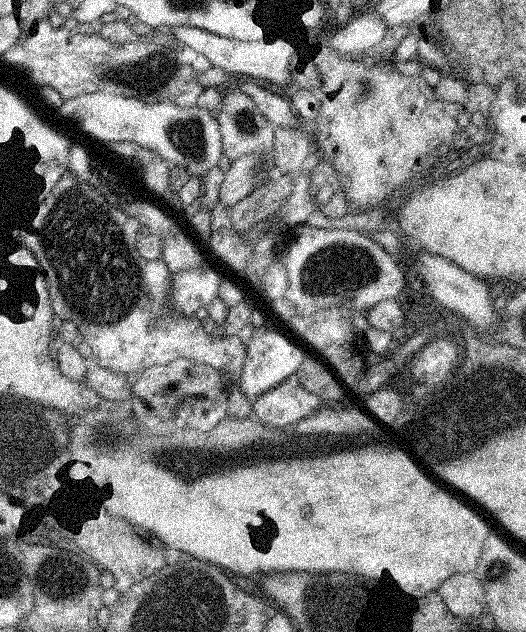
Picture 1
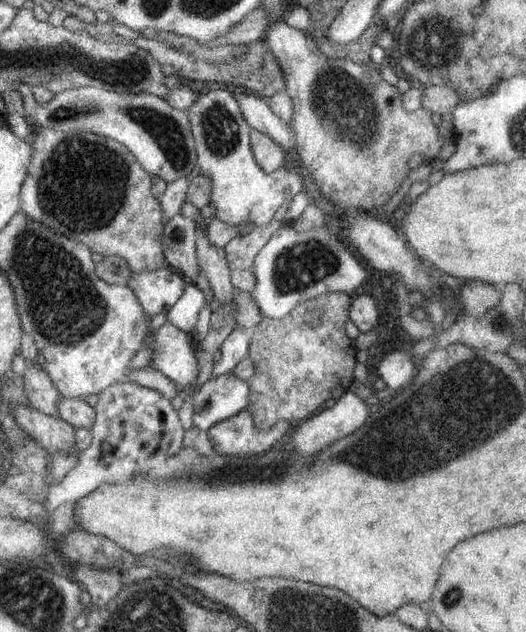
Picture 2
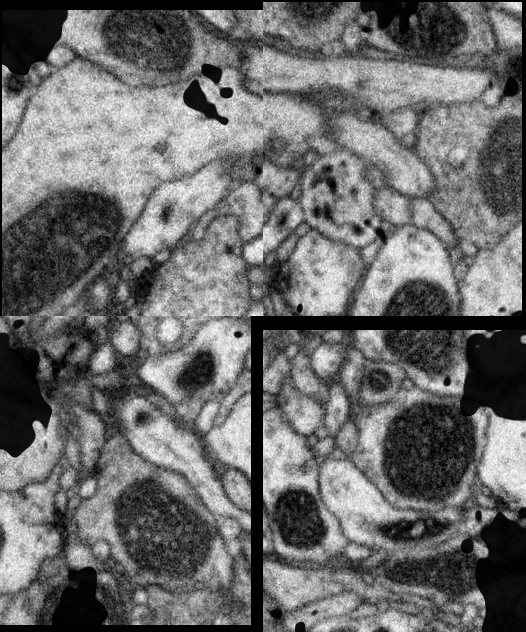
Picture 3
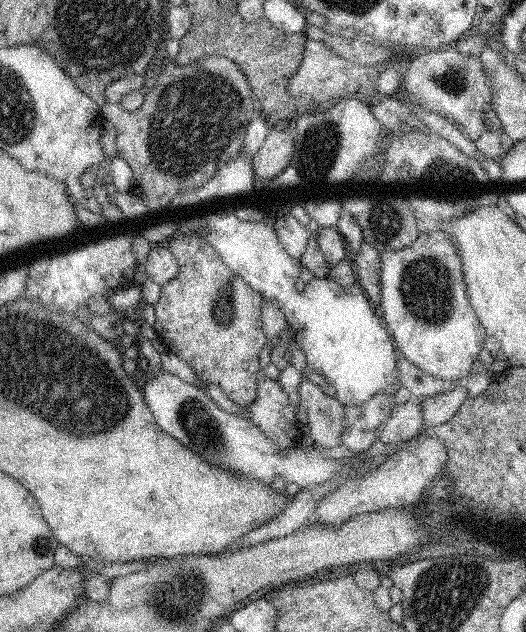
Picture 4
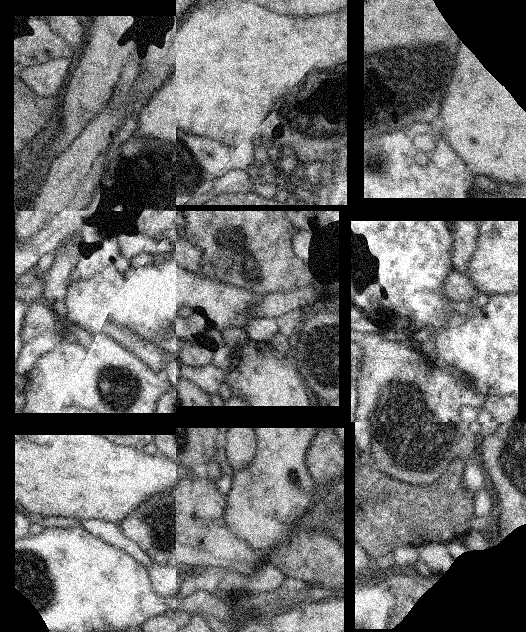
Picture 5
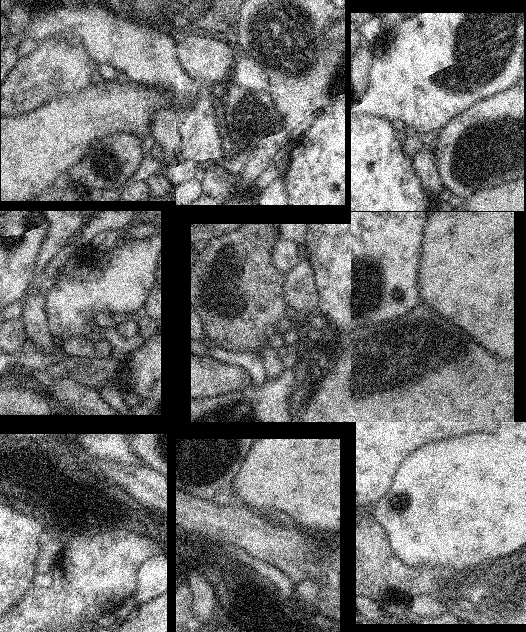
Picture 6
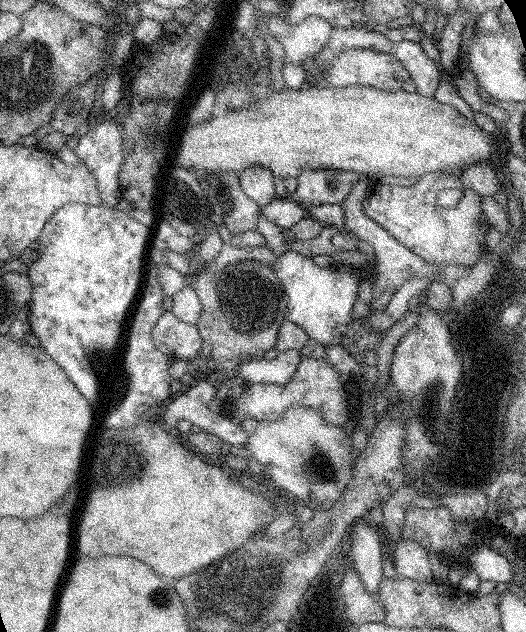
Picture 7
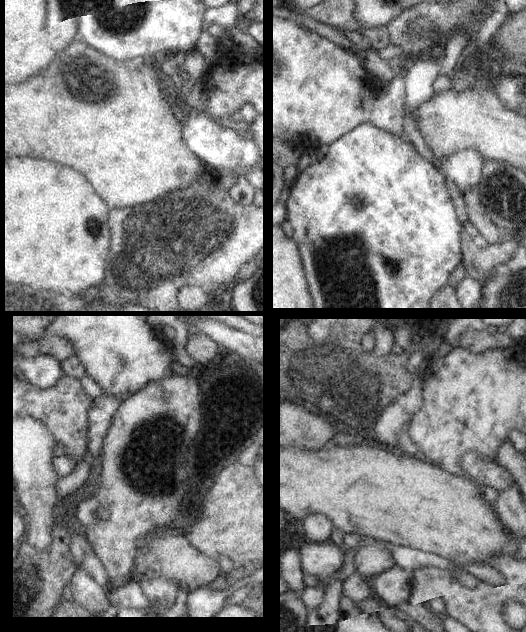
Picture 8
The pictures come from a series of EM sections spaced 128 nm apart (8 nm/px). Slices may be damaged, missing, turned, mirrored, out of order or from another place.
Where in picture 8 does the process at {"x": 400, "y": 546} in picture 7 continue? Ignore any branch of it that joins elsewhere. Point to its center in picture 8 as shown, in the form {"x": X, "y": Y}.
{"x": 86, "y": 591}

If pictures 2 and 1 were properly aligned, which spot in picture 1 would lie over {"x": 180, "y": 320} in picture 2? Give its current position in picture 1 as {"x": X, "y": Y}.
{"x": 223, "y": 293}

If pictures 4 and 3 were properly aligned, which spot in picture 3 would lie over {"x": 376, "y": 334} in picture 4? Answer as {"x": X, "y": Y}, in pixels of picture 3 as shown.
{"x": 356, "y": 276}

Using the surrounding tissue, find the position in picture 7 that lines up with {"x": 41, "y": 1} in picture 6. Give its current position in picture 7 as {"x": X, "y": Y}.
{"x": 325, "y": 1}

